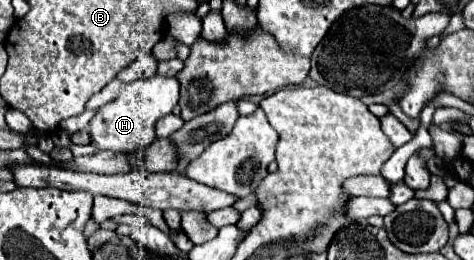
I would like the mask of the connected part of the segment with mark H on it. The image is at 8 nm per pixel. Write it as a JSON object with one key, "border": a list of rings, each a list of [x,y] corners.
{"border":[[[155,74],[153,78],[143,78],[125,86],[121,96],[105,106],[101,106],[91,120],[89,134],[99,150],[111,150],[115,154],[143,154],[147,146],[155,140],[155,122],[161,116],[173,112],[179,100],[179,80]]]}

